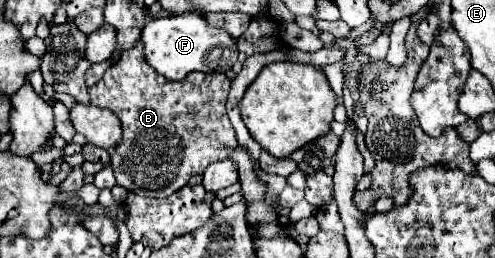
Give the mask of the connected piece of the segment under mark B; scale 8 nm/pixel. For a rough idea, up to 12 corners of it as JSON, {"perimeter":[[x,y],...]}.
{"perimeter":[[141,40],[89,88],[117,184],[171,196],[237,148],[223,72],[161,78]]}

